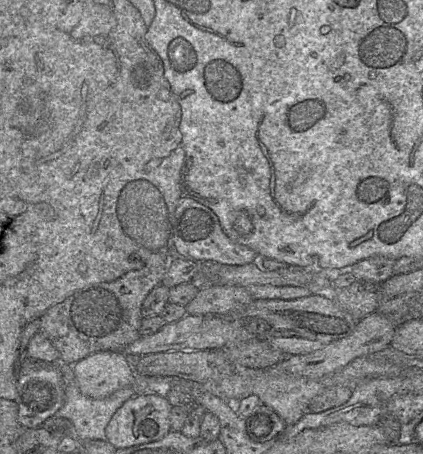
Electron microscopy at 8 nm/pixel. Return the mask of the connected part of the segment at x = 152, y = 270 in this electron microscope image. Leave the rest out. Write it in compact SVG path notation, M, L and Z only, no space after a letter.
M171 262L146 265L129 271L112 282L99 283L76 291L63 302L50 307L40 317L39 331L44 333L60 354L59 362L74 365L81 359L98 352L122 352L140 338L142 304L147 295L166 274Z

